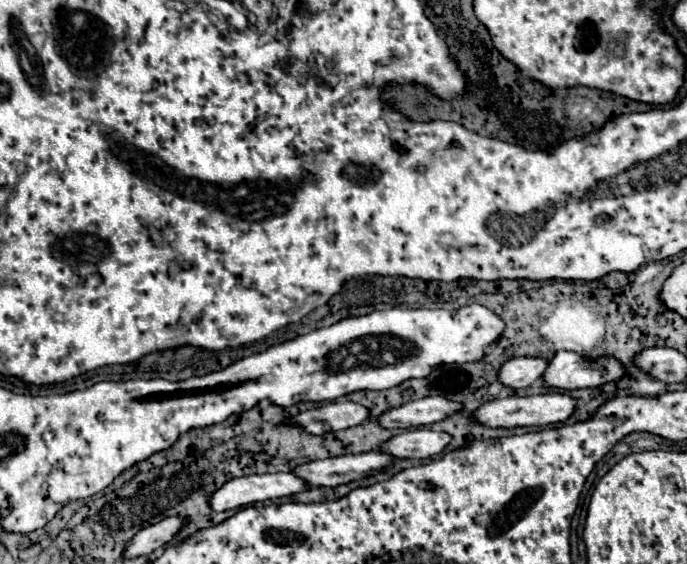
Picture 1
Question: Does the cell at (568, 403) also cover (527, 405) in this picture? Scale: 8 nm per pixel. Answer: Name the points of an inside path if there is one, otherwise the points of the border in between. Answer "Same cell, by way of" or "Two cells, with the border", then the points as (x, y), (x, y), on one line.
Same cell, by way of (548, 407)

